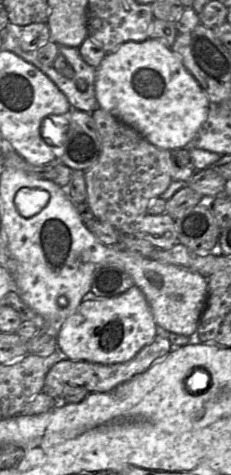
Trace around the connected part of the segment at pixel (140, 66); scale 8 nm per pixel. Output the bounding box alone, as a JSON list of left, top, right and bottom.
[95,38,211,150]

